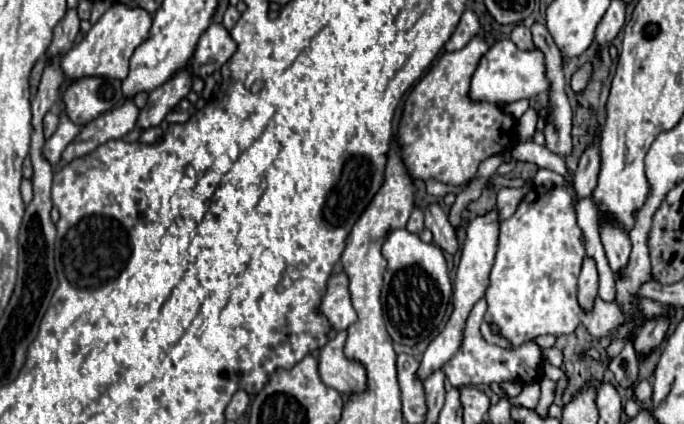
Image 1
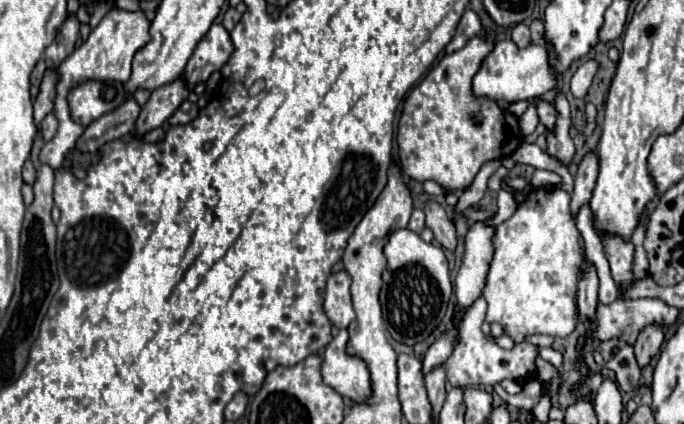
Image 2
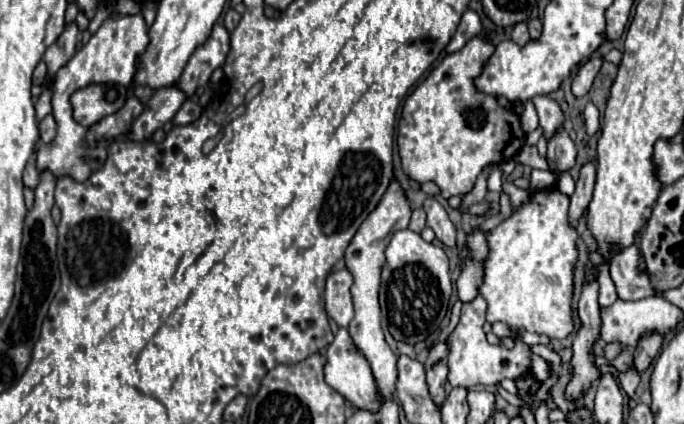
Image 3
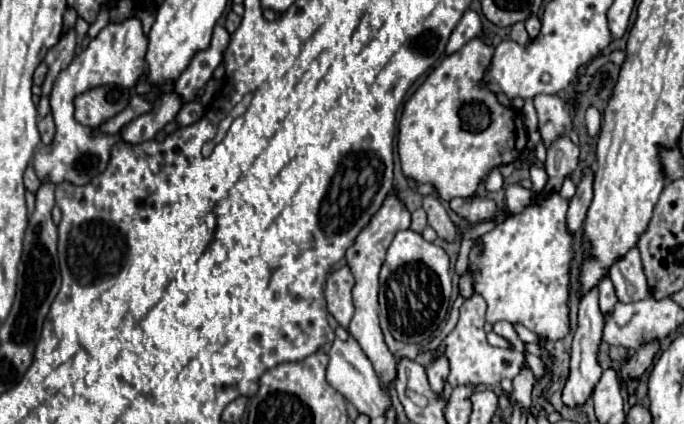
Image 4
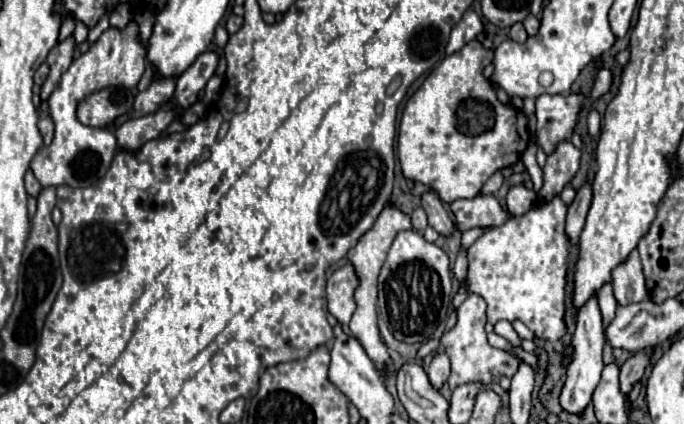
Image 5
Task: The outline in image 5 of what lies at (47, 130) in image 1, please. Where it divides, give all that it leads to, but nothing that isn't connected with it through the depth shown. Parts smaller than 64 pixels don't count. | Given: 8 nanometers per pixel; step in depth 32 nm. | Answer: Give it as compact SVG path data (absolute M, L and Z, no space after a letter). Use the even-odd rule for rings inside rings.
M48 114L40 118L40 122L38 122L38 130L42 132L44 146L50 146L50 142L52 142L52 136L54 136L54 124L52 124L52 118L50 118Z

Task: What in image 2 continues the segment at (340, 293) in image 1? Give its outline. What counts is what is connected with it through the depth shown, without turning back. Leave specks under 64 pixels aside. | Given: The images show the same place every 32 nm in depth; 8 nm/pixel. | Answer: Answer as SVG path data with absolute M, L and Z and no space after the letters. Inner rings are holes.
M346 270L330 274L326 282L324 312L338 328L348 328L348 324L354 320L350 284L352 284L352 278Z

